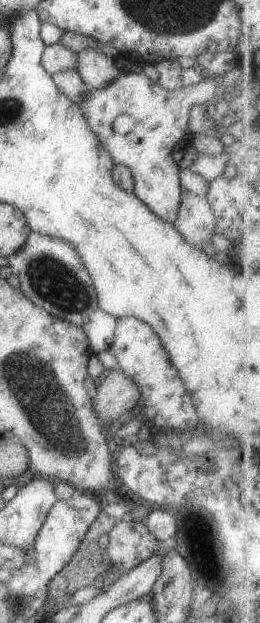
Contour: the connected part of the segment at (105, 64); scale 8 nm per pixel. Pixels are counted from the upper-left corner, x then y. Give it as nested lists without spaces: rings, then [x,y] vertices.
[[[99,47],[77,52],[77,70],[88,88],[95,90],[105,88],[122,73],[115,59],[103,54]]]

